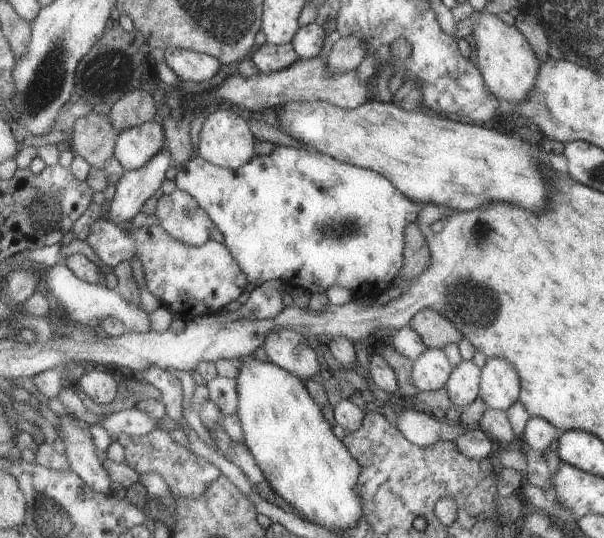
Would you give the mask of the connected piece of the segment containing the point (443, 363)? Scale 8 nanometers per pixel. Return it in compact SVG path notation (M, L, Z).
M425 348L412 362L410 380L419 391L437 391L444 387L451 370L443 350Z

